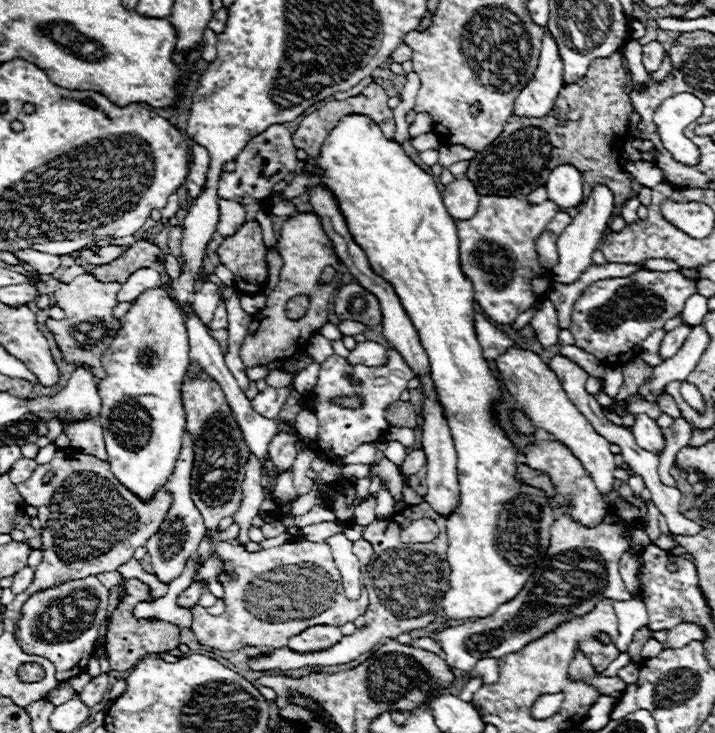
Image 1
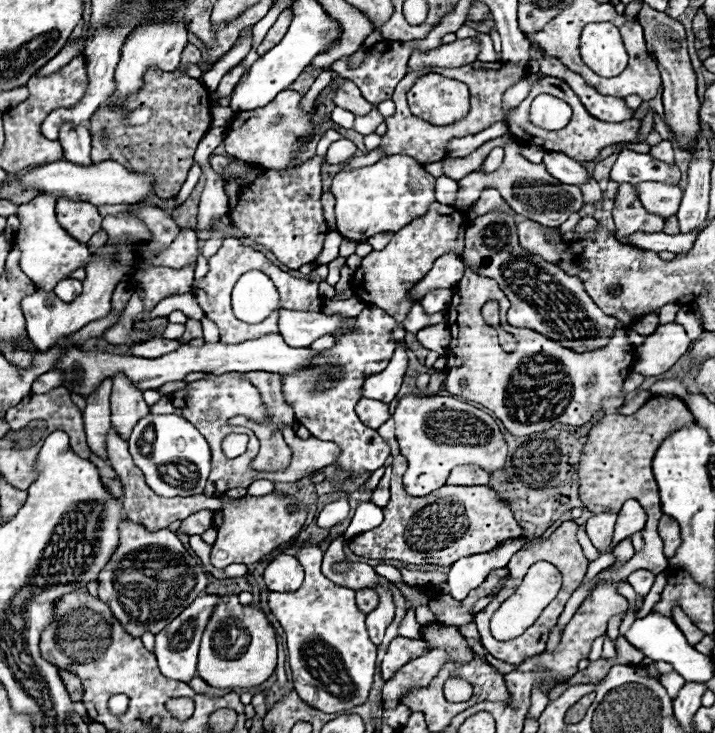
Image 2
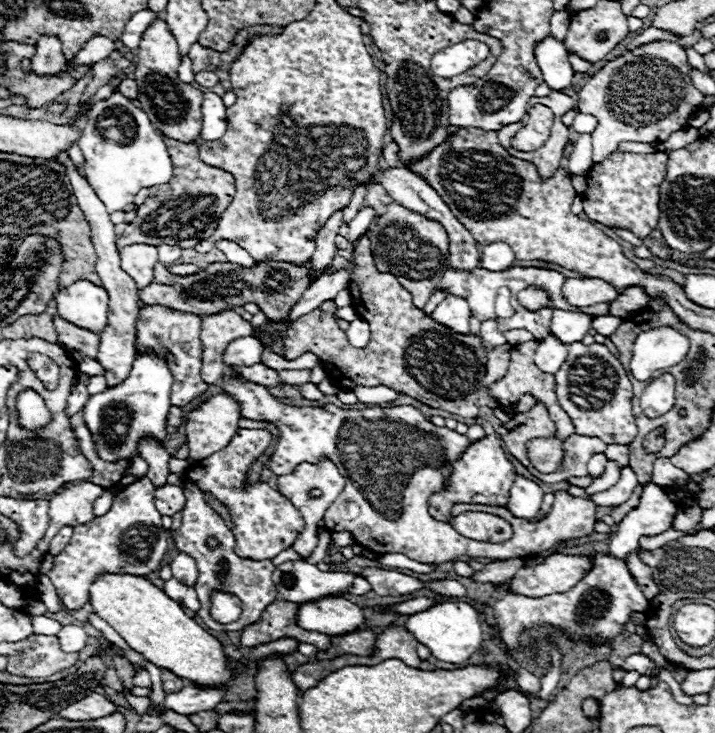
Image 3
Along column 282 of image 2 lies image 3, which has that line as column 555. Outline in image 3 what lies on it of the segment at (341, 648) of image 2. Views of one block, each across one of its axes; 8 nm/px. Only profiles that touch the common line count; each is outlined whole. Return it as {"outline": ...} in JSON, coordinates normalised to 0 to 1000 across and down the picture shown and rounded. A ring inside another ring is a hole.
{"outline":[[[836,753],[825,761],[825,780],[820,780],[817,789],[794,808],[778,808],[761,816],[733,816],[722,810],[708,810],[705,816],[691,821],[688,838],[699,851],[705,876],[713,884],[727,884],[727,865],[755,854],[786,859],[789,868],[803,879],[822,876],[828,881],[842,881],[845,876],[859,873],[873,859],[873,851],[887,835],[903,835],[906,819],[884,789],[876,772],[876,761],[859,761],[856,756],[845,753]]]}

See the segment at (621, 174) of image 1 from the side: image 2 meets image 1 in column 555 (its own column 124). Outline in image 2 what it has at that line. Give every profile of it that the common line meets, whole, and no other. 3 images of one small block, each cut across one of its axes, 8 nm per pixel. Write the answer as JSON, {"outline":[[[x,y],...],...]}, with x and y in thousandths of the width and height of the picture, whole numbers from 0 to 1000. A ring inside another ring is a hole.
{"outline":[[[207,95],[201,123],[179,134],[173,147],[157,150],[154,145],[143,145],[131,153],[126,169],[129,221],[159,218],[176,226],[176,232],[210,237],[224,270],[243,270],[271,221],[271,205],[294,169],[294,126],[277,106],[266,106],[257,95],[235,101]],[[196,145],[210,147],[210,164],[204,169],[179,169],[179,158]]]}

